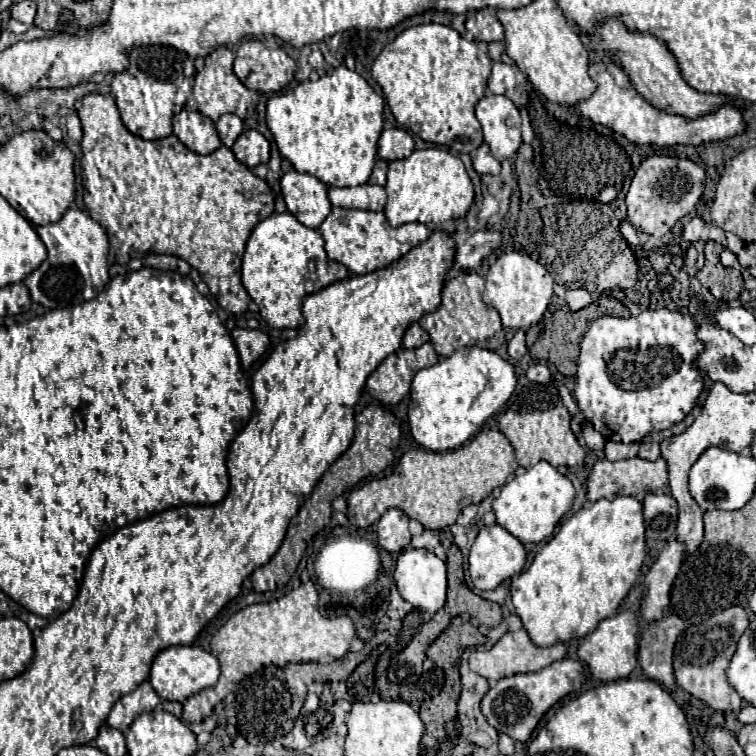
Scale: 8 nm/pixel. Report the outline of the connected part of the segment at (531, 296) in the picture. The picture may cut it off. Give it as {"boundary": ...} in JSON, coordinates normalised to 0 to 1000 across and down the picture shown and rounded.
{"boundary":[[[685,332],[667,335],[648,351],[648,358],[643,364],[640,401],[661,414],[667,433],[698,435],[701,430],[717,422],[730,393],[730,377],[733,377],[730,364],[725,364],[725,358],[712,345]]]}

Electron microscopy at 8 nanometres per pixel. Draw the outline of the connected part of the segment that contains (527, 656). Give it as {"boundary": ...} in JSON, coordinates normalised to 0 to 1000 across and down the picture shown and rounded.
{"boundary":[[[688,832],[688,835],[680,835],[680,837],[664,840],[664,845],[646,861],[627,861],[619,874],[622,874],[624,888],[630,888],[632,893],[640,893],[646,901],[659,901],[664,896],[683,893],[683,890],[714,888],[714,885],[725,882],[725,877],[746,872],[749,864],[751,864],[751,856],[746,851],[735,851],[735,853],[728,853],[728,856],[712,856],[712,853],[704,851],[698,837],[693,832]]]}

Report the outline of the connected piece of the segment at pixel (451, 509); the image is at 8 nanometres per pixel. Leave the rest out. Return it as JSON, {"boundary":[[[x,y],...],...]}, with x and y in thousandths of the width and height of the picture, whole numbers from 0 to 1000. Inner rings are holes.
{"boundary":[[[640,565],[627,581],[590,599],[545,594],[532,602],[521,623],[505,634],[492,634],[468,647],[460,657],[460,689],[484,700],[497,692],[516,671],[534,676],[563,700],[587,700],[601,694],[608,676],[643,660],[656,644],[664,644],[685,620],[675,583],[659,570]]]}

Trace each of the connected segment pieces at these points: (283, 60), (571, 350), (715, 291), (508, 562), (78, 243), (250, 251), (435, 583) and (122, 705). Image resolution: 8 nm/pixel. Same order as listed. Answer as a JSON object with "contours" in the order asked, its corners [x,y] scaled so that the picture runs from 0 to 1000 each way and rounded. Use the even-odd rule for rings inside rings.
{"contours":[[[[323,54],[310,78],[312,102],[339,123],[373,120],[392,94],[392,81],[373,65],[354,65],[344,54]]],[[[804,390],[791,393],[783,398],[778,406],[767,411],[735,411],[730,415],[731,437],[728,438],[728,451],[730,451],[730,467],[725,467],[726,479],[735,483],[735,488],[757,499],[762,493],[762,472],[765,472],[765,456],[772,440],[778,438],[780,427],[788,425],[791,419],[799,417],[820,417],[820,419],[833,419],[831,406]]],[[[947,319],[934,321],[934,332],[931,332],[934,348],[921,361],[921,366],[926,369],[929,377],[934,377],[939,382],[939,388],[950,398],[971,398],[984,385],[984,369],[981,369],[981,361],[976,353],[958,353],[952,348],[955,329],[958,327]]],[[[653,694],[653,697],[638,697],[624,726],[622,726],[622,763],[630,779],[656,779],[664,769],[675,766],[677,761],[688,758],[696,747],[696,726],[693,721],[677,708],[672,705],[667,697]]],[[[90,276],[77,295],[48,300],[63,329],[63,343],[42,358],[32,377],[42,396],[61,409],[98,406],[124,396],[146,372],[143,364],[143,311],[132,295],[106,276]]],[[[360,282],[344,292],[331,308],[320,340],[320,377],[328,390],[341,401],[347,422],[357,433],[397,433],[402,430],[399,398],[405,390],[418,388],[444,369],[460,369],[463,358],[444,345],[437,345],[429,332],[429,316],[421,303],[402,300],[386,282]]],[[[548,724],[534,726],[524,742],[521,766],[524,766],[529,787],[540,798],[545,798],[550,806],[566,813],[574,813],[579,806],[587,803],[590,798],[590,745],[579,739],[571,729],[548,726]]],[[[190,901],[180,914],[164,919],[146,940],[143,946],[143,959],[153,962],[156,967],[167,970],[175,959],[175,954],[193,940],[201,940],[212,930],[212,922],[201,911],[196,901]]]]}

